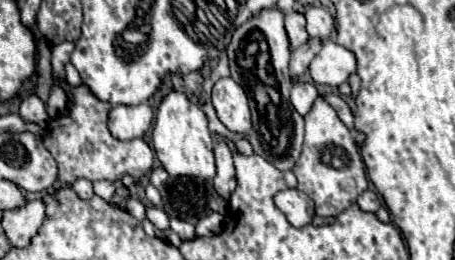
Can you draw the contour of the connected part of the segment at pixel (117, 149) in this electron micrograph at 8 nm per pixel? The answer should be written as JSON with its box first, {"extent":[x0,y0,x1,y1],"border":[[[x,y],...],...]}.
{"extent":[43,84,153,184],"border":[[[65,84],[71,92],[71,112],[65,120],[49,120],[43,144],[55,158],[59,166],[59,182],[73,184],[77,178],[95,180],[121,180],[123,174],[133,178],[145,176],[153,168],[153,152],[142,138],[121,141],[111,136],[107,128],[107,114],[111,110],[109,102],[101,102],[91,94],[87,86],[73,88]]]}

